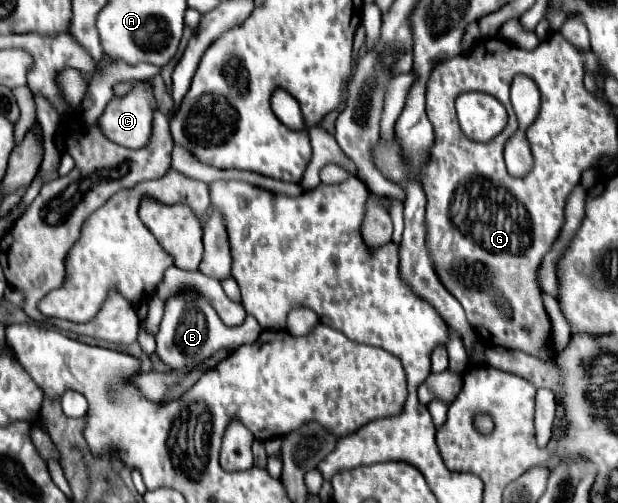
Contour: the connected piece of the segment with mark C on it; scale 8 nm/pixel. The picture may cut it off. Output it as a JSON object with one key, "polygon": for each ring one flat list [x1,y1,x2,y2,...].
{"polygon":[[143,84,123,98,113,98,99,118,99,124,103,126,107,138,111,138,113,142,127,148,143,148,151,134,155,108,157,102,153,88,147,88,147,84]]}

